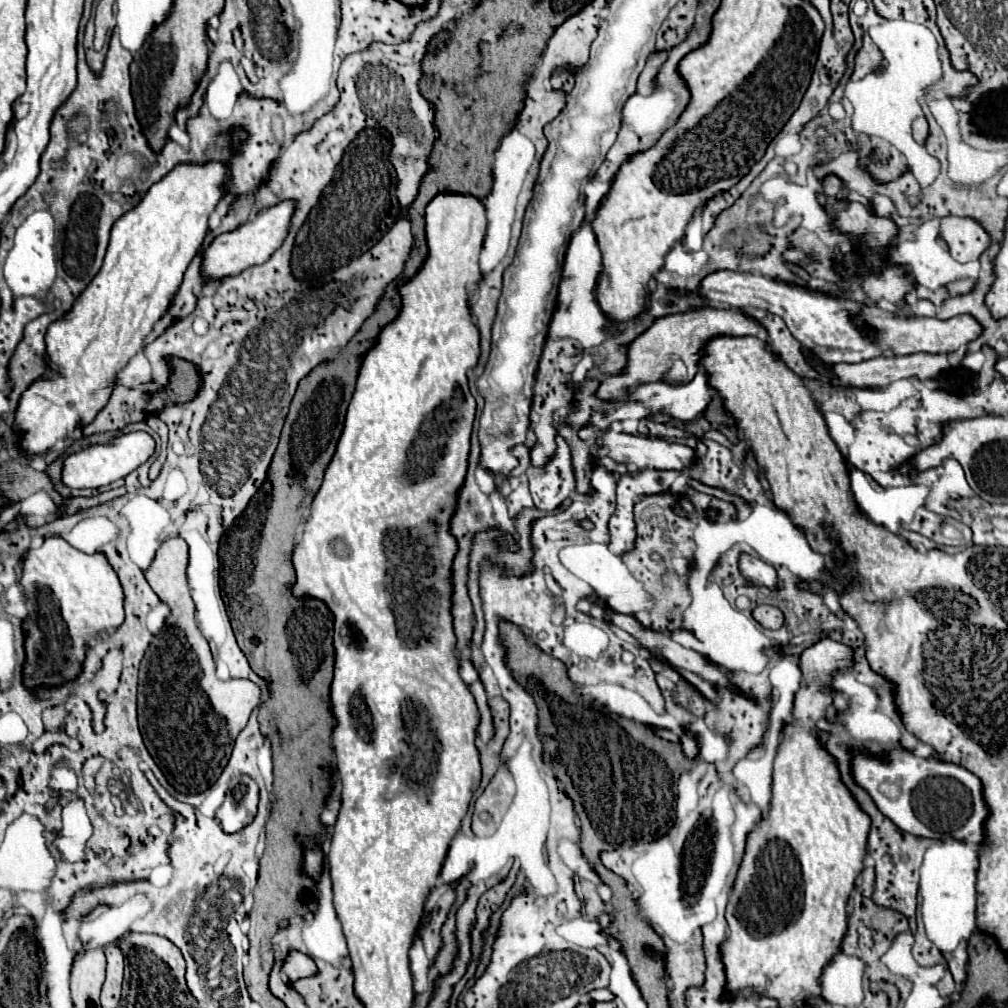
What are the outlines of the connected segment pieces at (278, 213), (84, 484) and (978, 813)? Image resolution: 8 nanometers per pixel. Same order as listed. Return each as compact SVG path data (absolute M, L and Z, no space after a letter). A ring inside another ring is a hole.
M283 201L275 207L269 207L267 211L261 211L255 217L255 221L245 221L243 225L239 225L229 233L217 235L201 253L201 279L211 281L211 279L235 277L241 271L267 261L269 255L283 243L293 209L295 209L295 201Z
M141 431L135 433L125 433L119 435L113 443L109 445L93 445L93 447L83 447L81 451L69 455L63 463L63 483L73 489L95 489L109 485L131 471L135 471L139 465L143 465L155 451L155 441Z
M895 747L889 749L887 761L877 761L863 753L855 753L853 775L855 781L869 791L879 811L897 827L903 827L903 831L911 831L911 835L919 835L923 839L971 841L977 847L985 843L985 821L989 815L989 807L983 799L983 785L965 767L947 763L937 757L921 759L915 757L911 751ZM883 783L897 785L899 795L895 799L883 795Z

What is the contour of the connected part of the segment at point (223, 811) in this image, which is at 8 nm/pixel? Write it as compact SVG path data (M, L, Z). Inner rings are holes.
M243 775L239 781L231 783L223 805L217 811L223 829L227 833L235 833L241 827L249 825L257 813L257 799L257 785L251 777Z

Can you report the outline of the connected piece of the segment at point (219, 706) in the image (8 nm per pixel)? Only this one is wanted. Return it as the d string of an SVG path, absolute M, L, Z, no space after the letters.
M171 537L159 545L153 563L147 567L147 571L143 571L147 583L159 595L159 599L169 605L171 613L163 629L153 637L153 643L145 653L145 659L141 661L137 715L145 747L155 759L155 763L161 767L167 781L173 785L175 791L185 795L195 795L207 791L219 779L223 767L229 761L235 737L247 725L251 711L259 705L261 691L249 679L219 681L215 677L215 663L209 651L209 643L199 633L195 623L195 607L191 601L185 569L187 569L187 543L181 537Z

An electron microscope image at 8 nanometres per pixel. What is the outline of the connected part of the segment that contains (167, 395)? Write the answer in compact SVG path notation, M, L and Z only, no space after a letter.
M165 357L165 361L169 363L169 383L165 391L159 391L155 395L159 395L165 401L175 401L175 403L191 401L199 385L195 367L177 357Z

